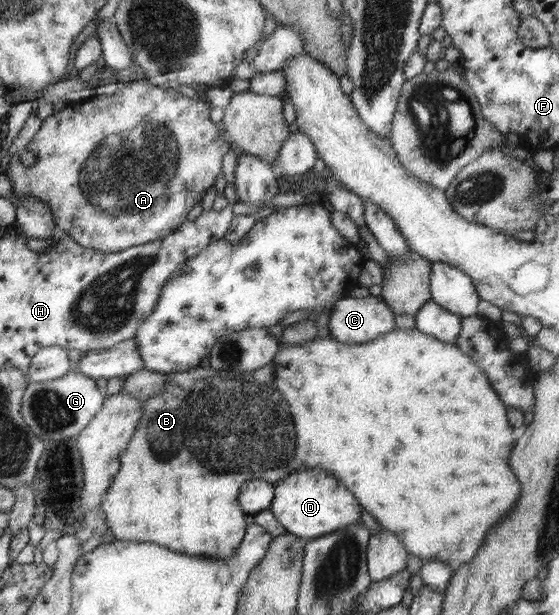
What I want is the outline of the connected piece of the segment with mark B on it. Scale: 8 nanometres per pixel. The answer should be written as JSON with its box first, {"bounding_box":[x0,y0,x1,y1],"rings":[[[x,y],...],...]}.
{"bounding_box":[99,328,520,566],"rings":[[[417,328],[395,329],[362,344],[343,344],[328,335],[299,345],[283,344],[275,359],[258,370],[237,372],[219,370],[211,366],[203,367],[199,364],[187,371],[170,373],[163,392],[145,400],[143,415],[136,433],[131,437],[131,445],[127,445],[122,453],[123,473],[115,477],[115,489],[109,489],[99,510],[103,519],[107,520],[115,540],[155,541],[157,545],[167,545],[167,549],[179,549],[179,553],[189,553],[192,557],[233,559],[247,527],[244,509],[239,507],[238,502],[243,485],[254,480],[275,485],[283,481],[289,473],[323,469],[339,477],[339,481],[343,481],[343,485],[347,485],[347,489],[351,489],[351,493],[355,493],[355,497],[363,501],[363,509],[367,509],[381,523],[383,529],[394,533],[405,543],[411,556],[417,556],[422,561],[435,559],[447,566],[455,561],[463,564],[474,560],[485,543],[487,532],[494,527],[493,523],[499,523],[505,513],[511,512],[518,502],[520,484],[515,478],[514,470],[507,465],[513,445],[513,426],[510,425],[505,402],[494,387],[491,387],[486,372],[470,355],[463,353],[459,346],[439,341]]]}

